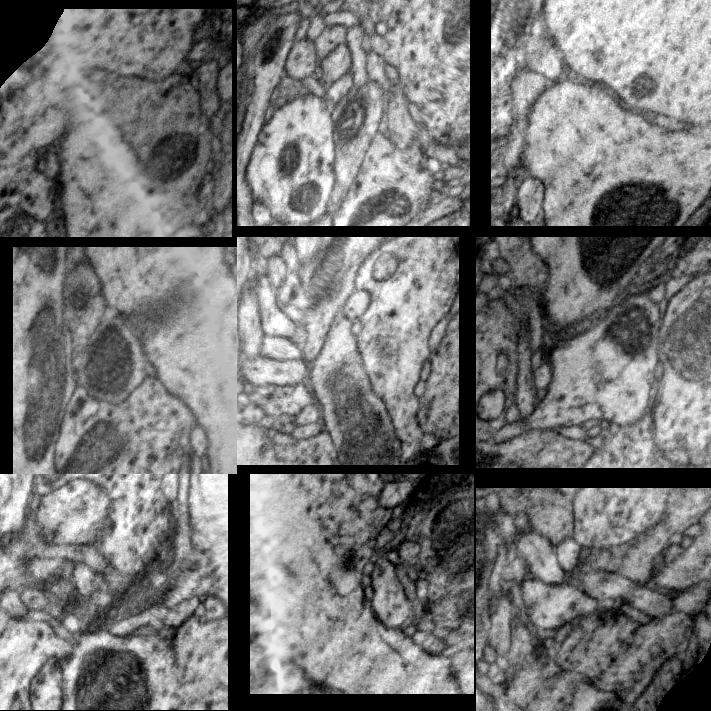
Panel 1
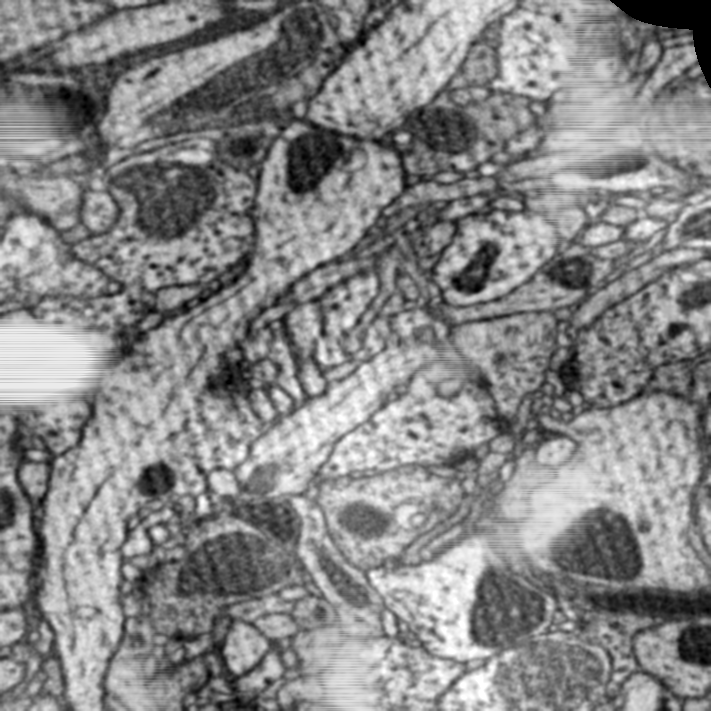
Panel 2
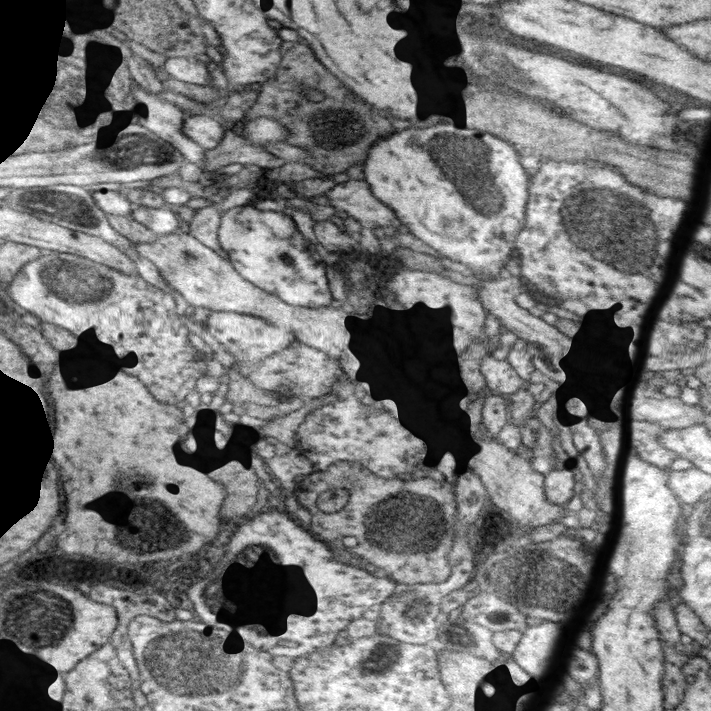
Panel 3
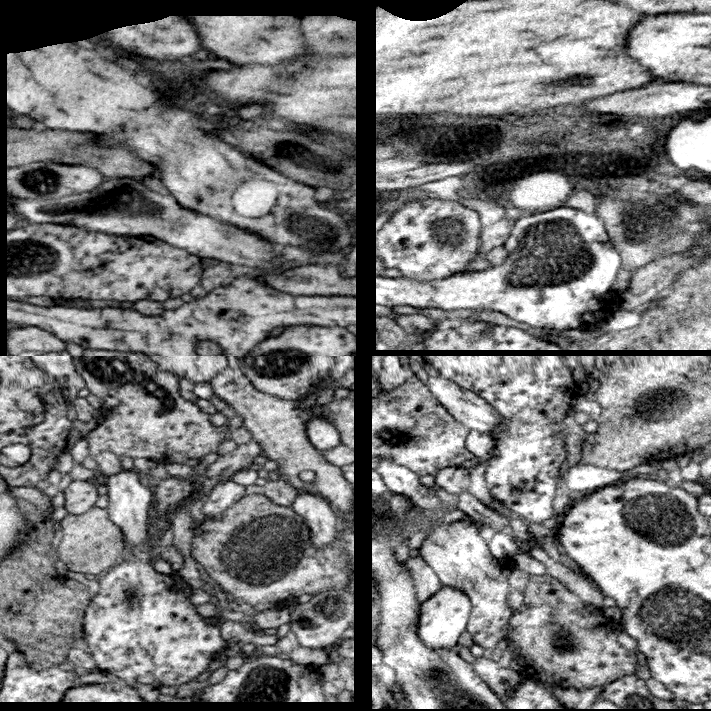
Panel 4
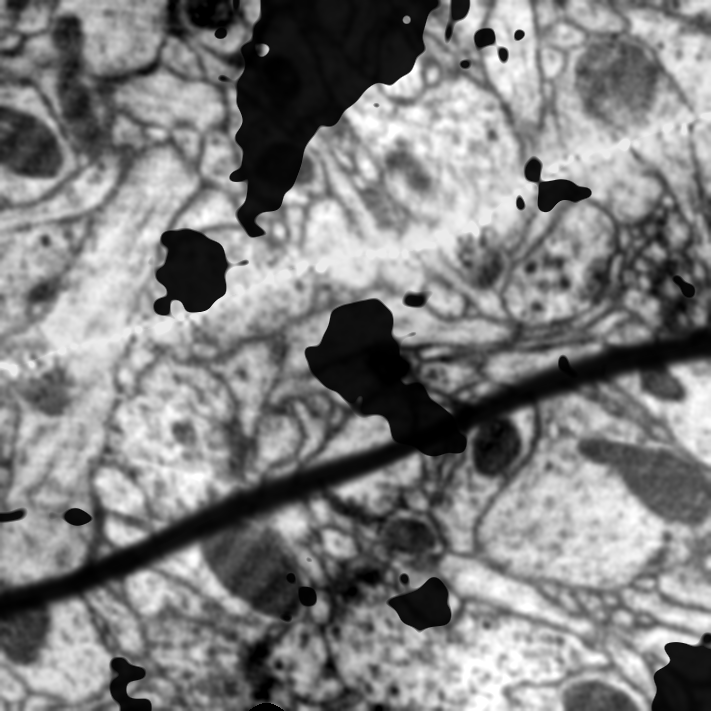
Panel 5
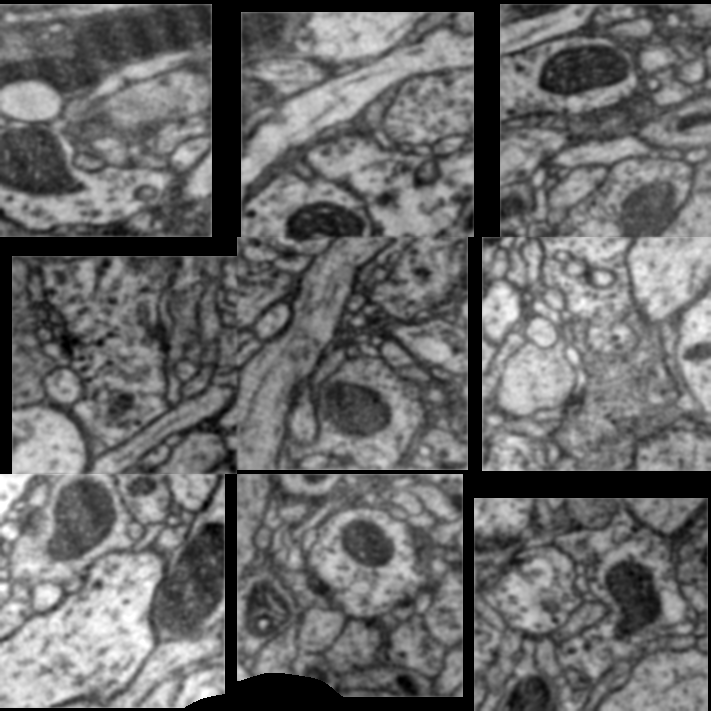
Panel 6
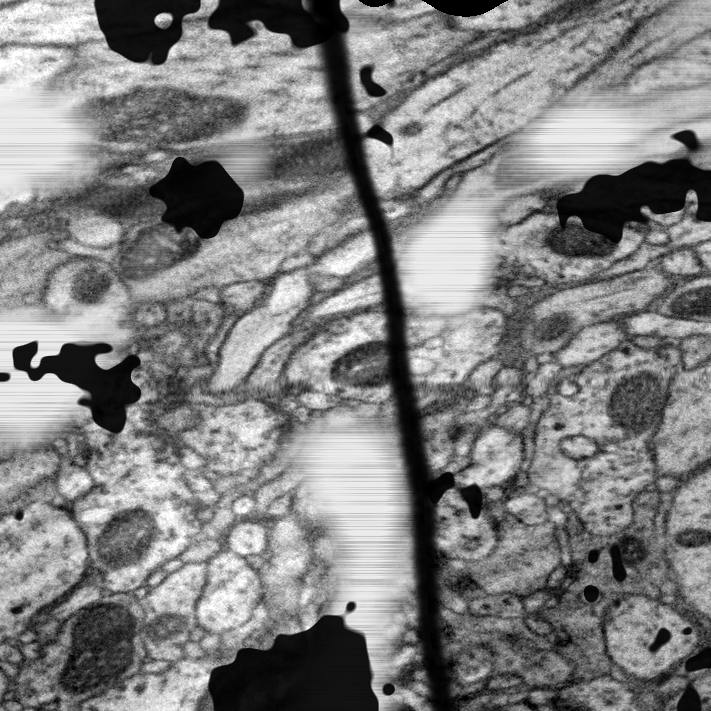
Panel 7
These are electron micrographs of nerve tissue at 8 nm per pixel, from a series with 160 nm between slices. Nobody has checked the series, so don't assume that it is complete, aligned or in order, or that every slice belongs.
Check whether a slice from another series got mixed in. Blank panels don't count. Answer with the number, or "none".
5

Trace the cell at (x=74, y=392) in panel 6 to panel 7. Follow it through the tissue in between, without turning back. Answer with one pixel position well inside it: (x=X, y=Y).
(x=72, y=482)

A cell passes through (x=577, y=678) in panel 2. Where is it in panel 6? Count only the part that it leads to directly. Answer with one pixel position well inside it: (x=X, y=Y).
(x=542, y=574)

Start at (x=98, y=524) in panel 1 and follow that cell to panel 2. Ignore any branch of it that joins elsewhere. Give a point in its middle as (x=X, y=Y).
(x=98, y=211)

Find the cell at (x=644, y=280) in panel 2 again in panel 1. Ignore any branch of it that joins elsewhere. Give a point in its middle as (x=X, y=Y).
(x=403, y=129)

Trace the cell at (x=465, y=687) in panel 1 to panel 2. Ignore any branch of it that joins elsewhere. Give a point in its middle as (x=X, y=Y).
(x=125, y=680)

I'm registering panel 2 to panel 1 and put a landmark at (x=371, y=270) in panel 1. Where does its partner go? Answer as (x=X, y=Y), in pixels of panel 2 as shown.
(x=439, y=378)

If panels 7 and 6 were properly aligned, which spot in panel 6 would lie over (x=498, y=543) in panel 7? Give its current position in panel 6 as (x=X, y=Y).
(x=516, y=366)

